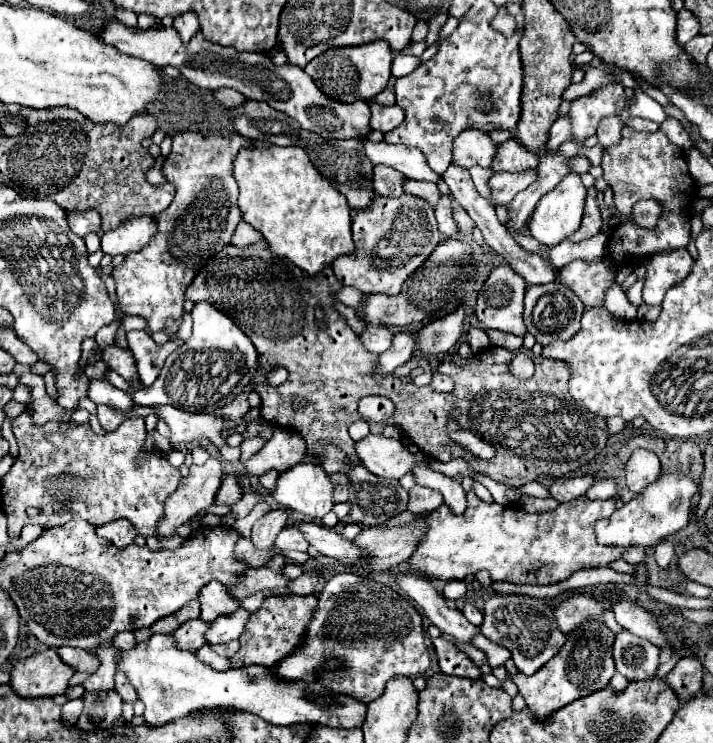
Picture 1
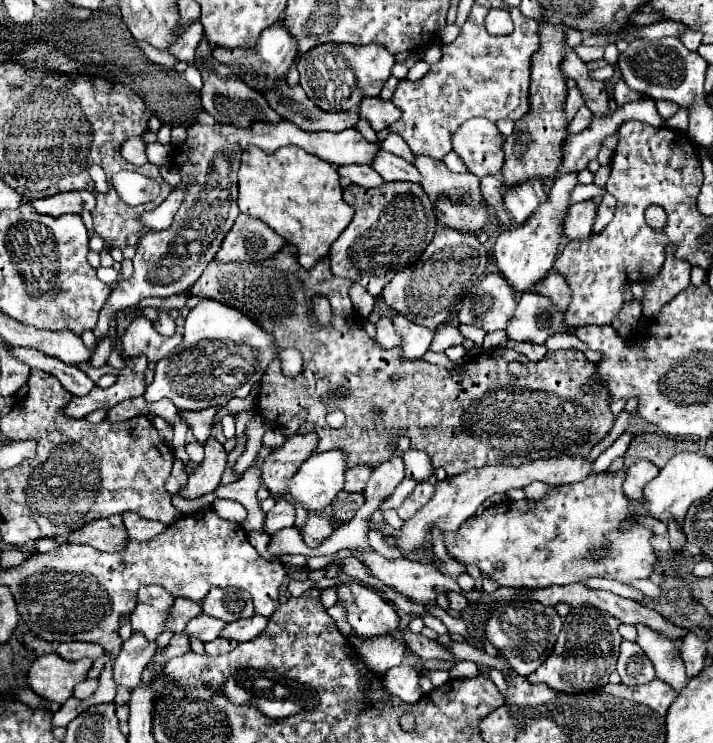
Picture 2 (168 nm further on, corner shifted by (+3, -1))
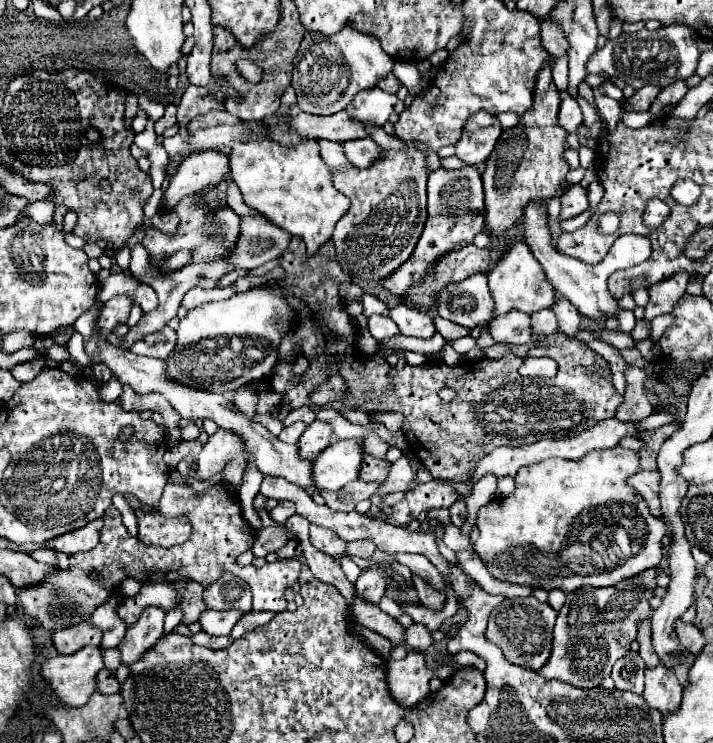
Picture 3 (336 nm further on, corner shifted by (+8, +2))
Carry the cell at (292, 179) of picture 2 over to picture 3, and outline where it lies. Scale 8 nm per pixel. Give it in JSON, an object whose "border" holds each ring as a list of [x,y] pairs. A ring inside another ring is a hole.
{"border":[[[260,140],[260,142],[238,142],[232,146],[230,152],[230,170],[232,170],[232,180],[240,188],[244,196],[244,204],[266,216],[272,224],[284,228],[292,236],[300,236],[306,242],[306,254],[312,256],[318,252],[322,244],[326,244],[332,236],[332,230],[336,222],[348,212],[350,200],[338,192],[332,184],[332,170],[324,160],[320,160],[318,152],[318,142],[308,140],[306,144],[298,144],[294,148],[284,148],[276,142],[270,140]]]}

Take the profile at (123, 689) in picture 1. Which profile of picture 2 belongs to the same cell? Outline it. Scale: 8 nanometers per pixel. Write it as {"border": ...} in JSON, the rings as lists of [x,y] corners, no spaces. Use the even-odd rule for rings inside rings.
{"border":[[[133,633],[113,663],[113,679],[117,685],[125,685],[127,689],[135,689],[139,685],[139,677],[143,667],[157,653],[157,643],[147,641],[143,633]]]}

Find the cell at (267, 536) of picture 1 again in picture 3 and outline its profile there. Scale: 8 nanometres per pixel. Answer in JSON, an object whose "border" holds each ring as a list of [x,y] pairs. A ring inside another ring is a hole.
{"border":[[[278,502],[278,506],[270,510],[270,518],[278,524],[284,524],[294,512],[296,512],[296,508],[292,502]]]}

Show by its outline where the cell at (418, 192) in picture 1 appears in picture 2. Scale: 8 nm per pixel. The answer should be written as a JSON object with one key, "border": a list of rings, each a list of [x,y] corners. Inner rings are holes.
{"border":[[[379,151],[375,159],[371,161],[371,167],[385,179],[385,181],[413,181],[419,183],[421,175],[419,171],[407,163],[403,157],[393,155],[389,151]]]}

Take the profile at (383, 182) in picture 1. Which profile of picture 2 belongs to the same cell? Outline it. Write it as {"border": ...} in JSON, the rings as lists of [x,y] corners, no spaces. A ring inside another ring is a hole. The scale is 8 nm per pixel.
{"border":[[[341,165],[337,167],[339,175],[349,179],[351,183],[357,183],[361,187],[377,187],[383,183],[383,179],[377,175],[377,171],[373,171],[373,167],[369,165]]]}

